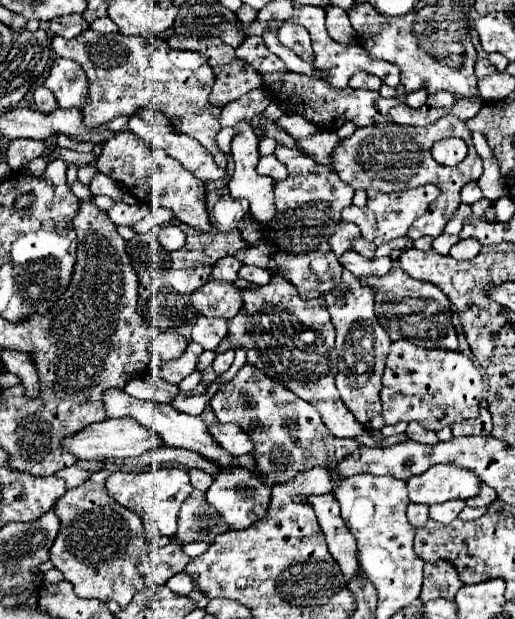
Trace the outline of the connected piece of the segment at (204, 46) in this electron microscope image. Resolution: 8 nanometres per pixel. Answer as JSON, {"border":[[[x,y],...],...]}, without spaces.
{"border":[[[172,35],[166,39],[170,47],[174,49],[190,49],[190,51],[196,51],[200,55],[206,55],[210,67],[214,69],[214,75],[216,75],[216,81],[214,81],[214,87],[212,87],[212,93],[210,93],[210,103],[214,103],[214,107],[224,107],[226,103],[230,101],[236,101],[240,99],[244,93],[256,89],[256,87],[262,87],[262,75],[258,75],[258,71],[254,71],[254,67],[250,67],[250,63],[242,63],[242,59],[238,59],[234,55],[234,47],[222,43],[218,37],[206,37],[206,39],[190,39],[190,37],[182,37],[182,35]]]}

